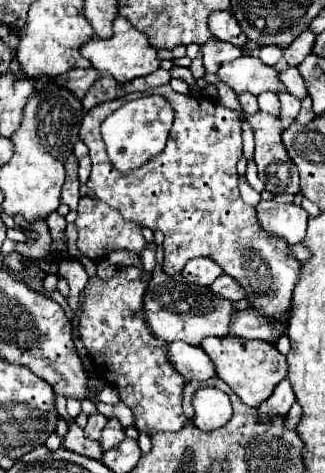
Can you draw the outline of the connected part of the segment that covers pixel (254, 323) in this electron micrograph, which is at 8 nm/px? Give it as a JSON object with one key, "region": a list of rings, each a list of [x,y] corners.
{"region":[[[241,310],[233,316],[231,322],[231,334],[235,334],[237,338],[257,338],[271,344],[285,332],[285,328],[287,316],[283,316],[283,322],[267,322],[267,318],[255,314],[255,310]]]}

